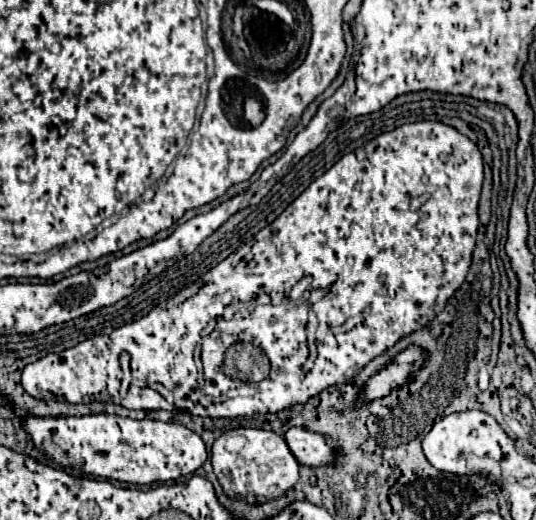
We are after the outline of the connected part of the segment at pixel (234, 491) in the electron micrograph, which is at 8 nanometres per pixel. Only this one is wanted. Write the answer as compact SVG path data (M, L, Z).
M231 429L215 439L211 447L213 471L227 497L241 497L247 503L265 503L283 497L299 479L299 463L283 437L263 429Z

